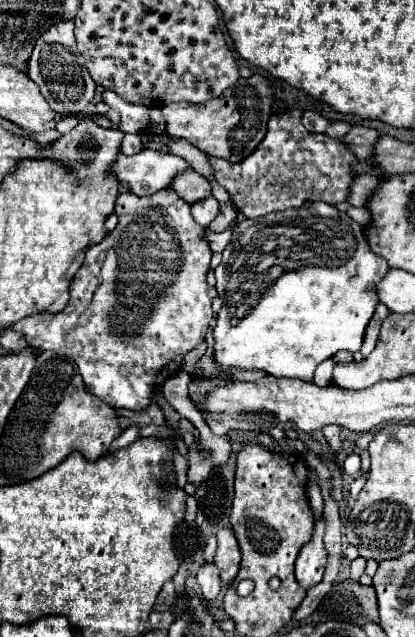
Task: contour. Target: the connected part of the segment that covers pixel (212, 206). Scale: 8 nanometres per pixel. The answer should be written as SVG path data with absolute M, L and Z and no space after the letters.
M213 196L191 204L191 214L193 214L195 222L203 228L207 228L211 224L211 220L217 216L217 212L219 212L219 202Z

